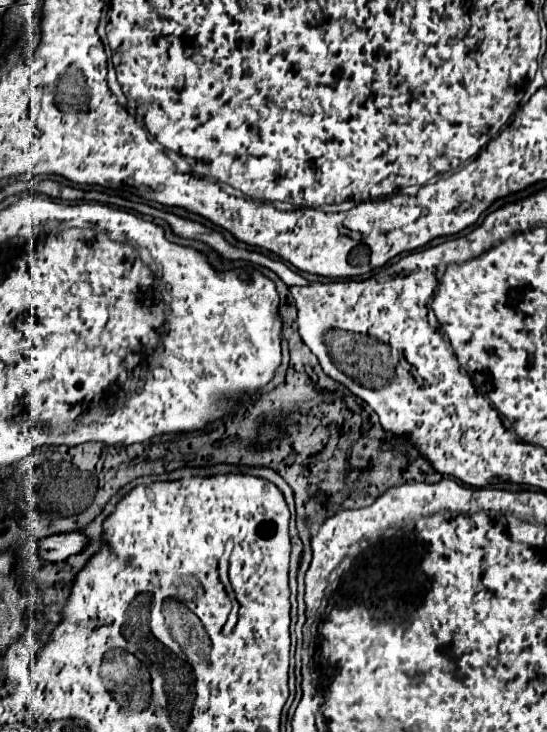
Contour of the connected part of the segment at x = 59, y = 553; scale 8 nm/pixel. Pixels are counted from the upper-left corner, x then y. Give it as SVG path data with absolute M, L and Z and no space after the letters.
M69 532L69 534L53 534L47 538L41 538L37 542L37 552L43 560L49 562L57 562L57 560L65 560L71 554L77 554L85 548L87 538L81 532Z

